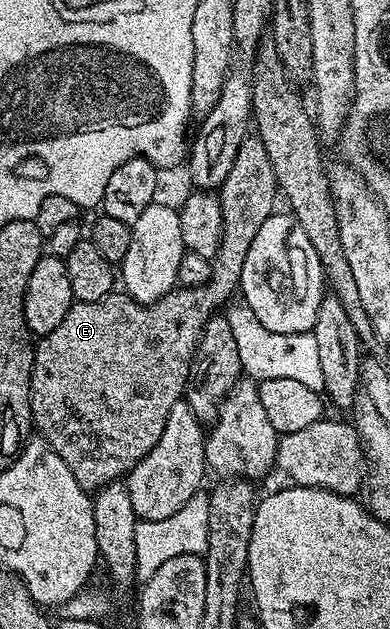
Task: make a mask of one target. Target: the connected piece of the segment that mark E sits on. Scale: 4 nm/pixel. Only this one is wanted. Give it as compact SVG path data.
M246 136L243 144L239 144L239 152L235 155L235 164L231 164L231 172L227 172L227 180L223 180L219 197L223 208L223 240L219 244L219 252L211 259L213 264L211 276L202 286L174 288L171 293L164 294L159 300L146 303L137 302L124 292L108 294L103 296L103 300L74 301L73 307L67 312L67 316L63 316L62 322L56 328L51 328L51 332L42 334L36 339L33 351L33 367L31 368L33 425L36 433L41 433L38 435L61 457L63 464L67 464L67 468L71 468L71 476L75 476L75 480L79 480L81 487L87 491L96 492L102 486L106 486L108 482L124 479L129 471L135 468L135 464L139 464L139 460L143 460L143 456L147 456L147 452L151 452L151 448L155 448L155 444L159 444L159 436L163 436L163 428L167 424L167 415L176 402L182 401L185 386L189 383L189 365L193 362L207 320L222 309L221 305L232 294L236 295L238 293L241 277L243 276L243 260L247 260L247 251L251 249L251 240L255 240L259 228L263 228L263 220L267 220L275 213L276 206L273 205L276 204L277 198L279 202L279 187L275 176L275 168L271 168L271 156L267 156L267 148L263 148L260 138Z

